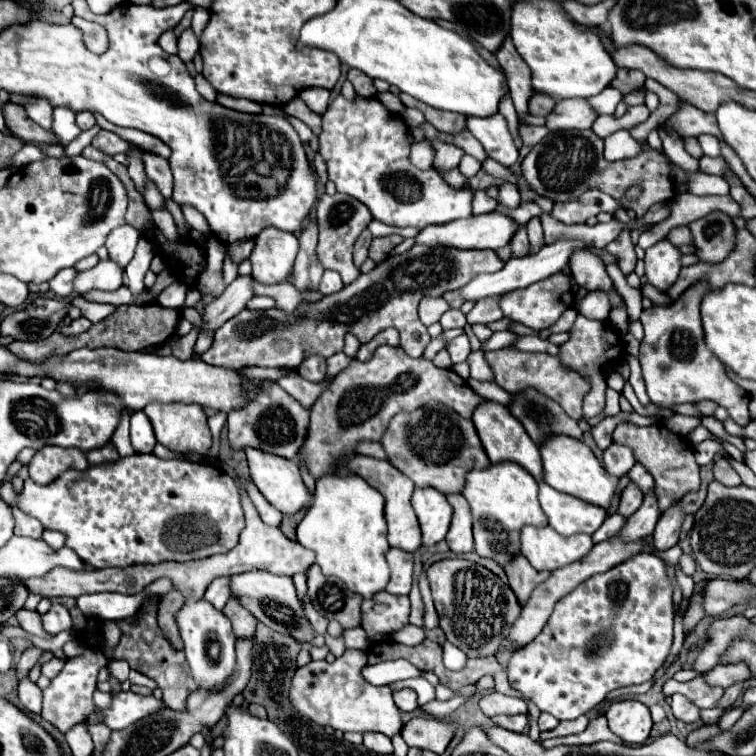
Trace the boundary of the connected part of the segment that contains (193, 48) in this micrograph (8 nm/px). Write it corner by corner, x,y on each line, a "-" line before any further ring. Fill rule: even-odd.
186,29
186,31
180,35
180,39
178,39
178,57
180,57
184,63
186,63
186,61
192,61
194,55
198,53
198,49
200,49
198,39
194,37
192,29

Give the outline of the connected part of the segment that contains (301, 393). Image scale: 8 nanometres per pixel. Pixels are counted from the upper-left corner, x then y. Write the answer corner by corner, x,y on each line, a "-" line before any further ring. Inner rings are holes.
284,369
284,373
288,375
282,375
278,379
278,385
288,391
296,401
300,401
304,407
312,407
314,401
320,397
320,393
324,389
328,389
328,385
332,380
322,381
320,383
310,383
310,381
304,381
296,369

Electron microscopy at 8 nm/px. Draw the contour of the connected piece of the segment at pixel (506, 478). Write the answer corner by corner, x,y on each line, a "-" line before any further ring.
496,463
482,471
470,471
462,495
468,499
474,517
474,549
484,559
508,565
520,553
520,529
524,525
546,527
548,521
538,503
538,483
516,463

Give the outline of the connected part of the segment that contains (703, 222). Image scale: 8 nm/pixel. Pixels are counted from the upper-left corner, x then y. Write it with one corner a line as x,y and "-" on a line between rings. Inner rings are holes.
712,211
702,219
692,221
690,231
696,241
696,255
704,263
720,263
736,245
736,227
722,211

